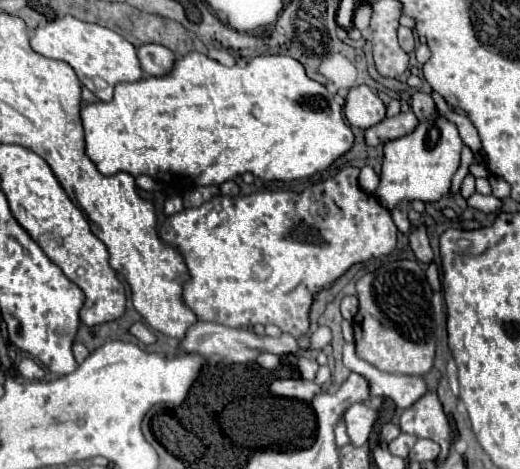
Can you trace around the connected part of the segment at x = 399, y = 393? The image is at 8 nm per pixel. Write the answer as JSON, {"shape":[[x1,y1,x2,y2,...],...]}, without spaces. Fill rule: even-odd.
{"shape":[[354,342,344,344,342,362,350,372,356,372,368,380,370,398,390,398,398,408,410,408,424,392,428,392,426,380,420,376,400,376,400,374,386,374,372,364,360,360,354,352]]}

